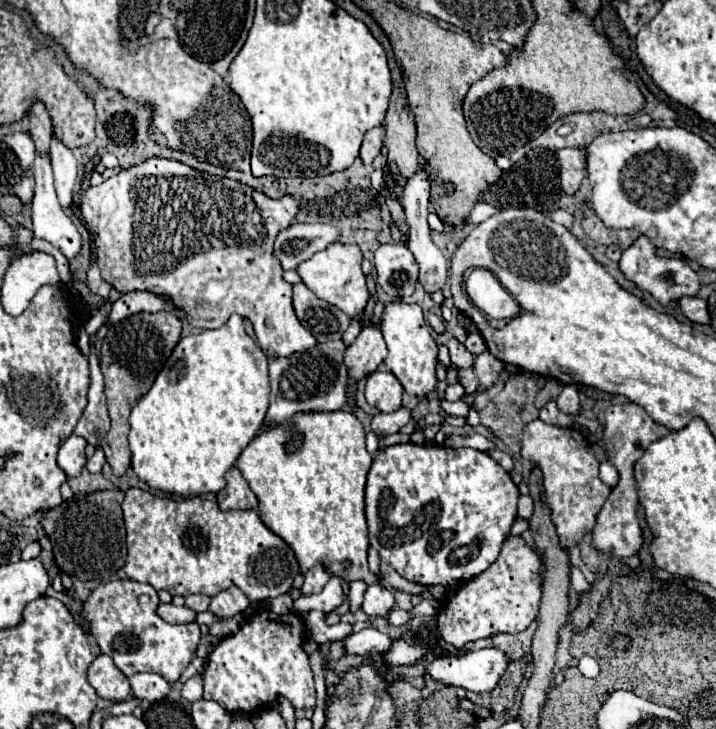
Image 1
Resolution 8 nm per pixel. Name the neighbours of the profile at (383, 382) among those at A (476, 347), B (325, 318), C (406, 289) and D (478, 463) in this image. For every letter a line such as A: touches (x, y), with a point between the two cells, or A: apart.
A: apart
B: apart
C: apart
D: apart

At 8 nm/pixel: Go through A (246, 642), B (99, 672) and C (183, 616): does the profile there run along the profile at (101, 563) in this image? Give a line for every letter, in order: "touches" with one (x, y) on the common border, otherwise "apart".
A: apart
B: apart
C: apart

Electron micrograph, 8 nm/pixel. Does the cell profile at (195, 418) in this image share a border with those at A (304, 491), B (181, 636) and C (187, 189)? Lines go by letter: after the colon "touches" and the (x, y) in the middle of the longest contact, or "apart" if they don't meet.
A: touches (245, 447)
B: apart
C: touches (224, 322)

